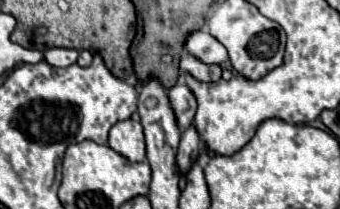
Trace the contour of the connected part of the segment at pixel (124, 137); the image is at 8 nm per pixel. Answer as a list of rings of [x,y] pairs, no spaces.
[[[129,118],[123,122],[113,124],[109,130],[109,146],[129,158],[131,162],[145,160],[145,140],[143,140],[143,126],[141,122]]]

